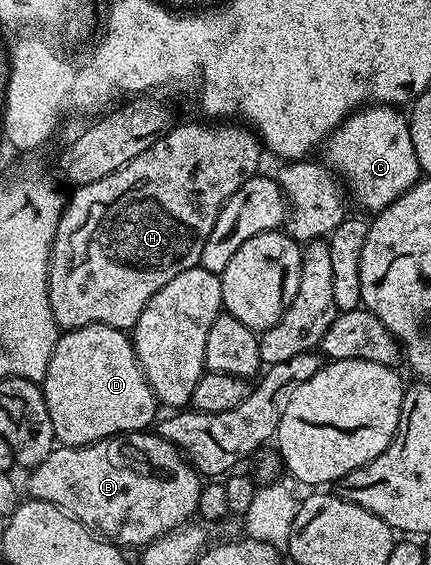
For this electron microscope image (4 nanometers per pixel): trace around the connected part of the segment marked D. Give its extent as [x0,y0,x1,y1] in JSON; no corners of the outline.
[40,324,160,448]

